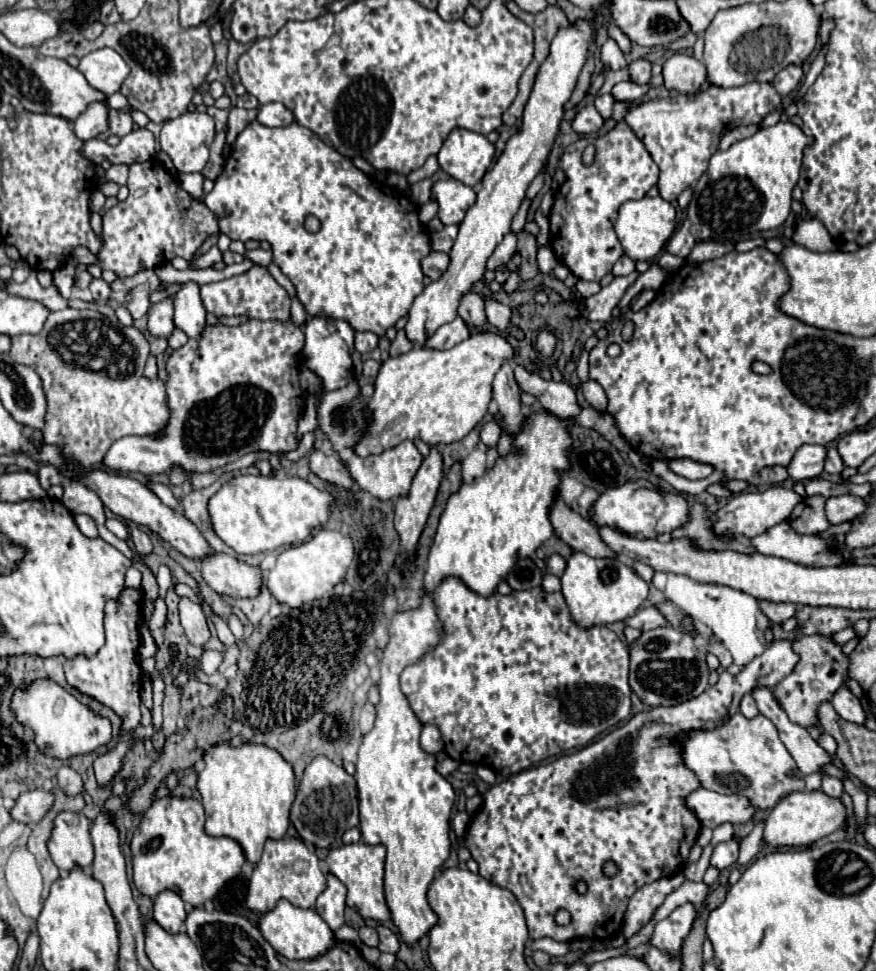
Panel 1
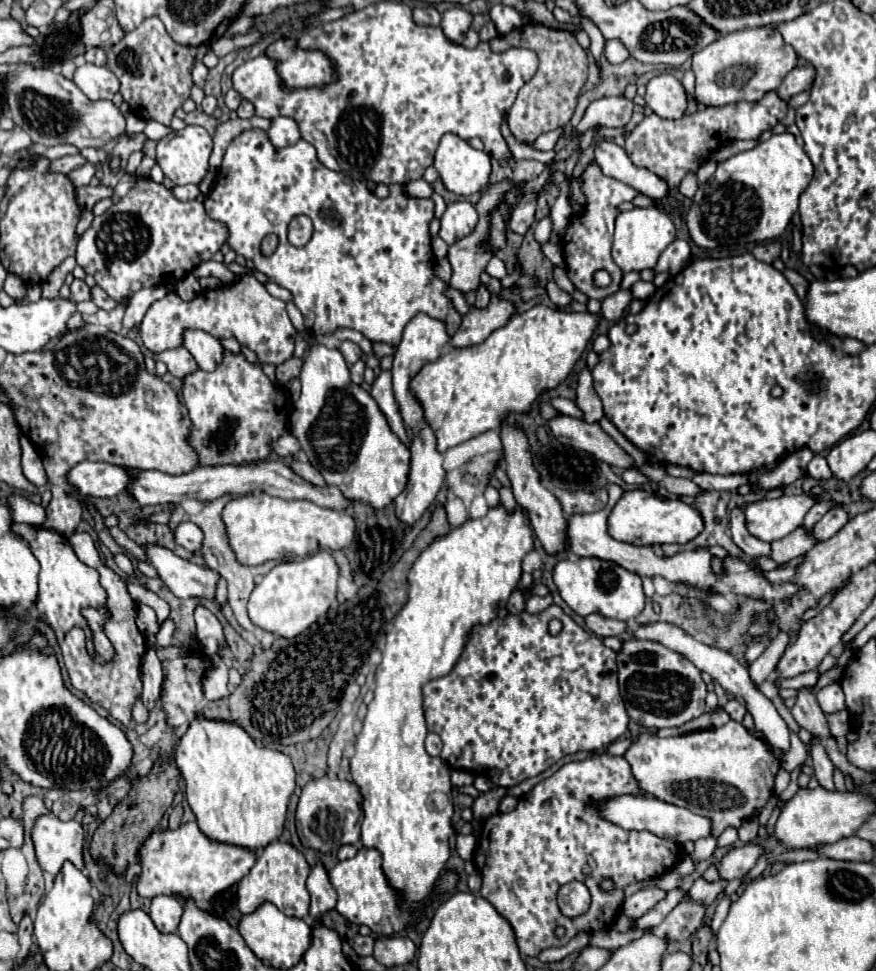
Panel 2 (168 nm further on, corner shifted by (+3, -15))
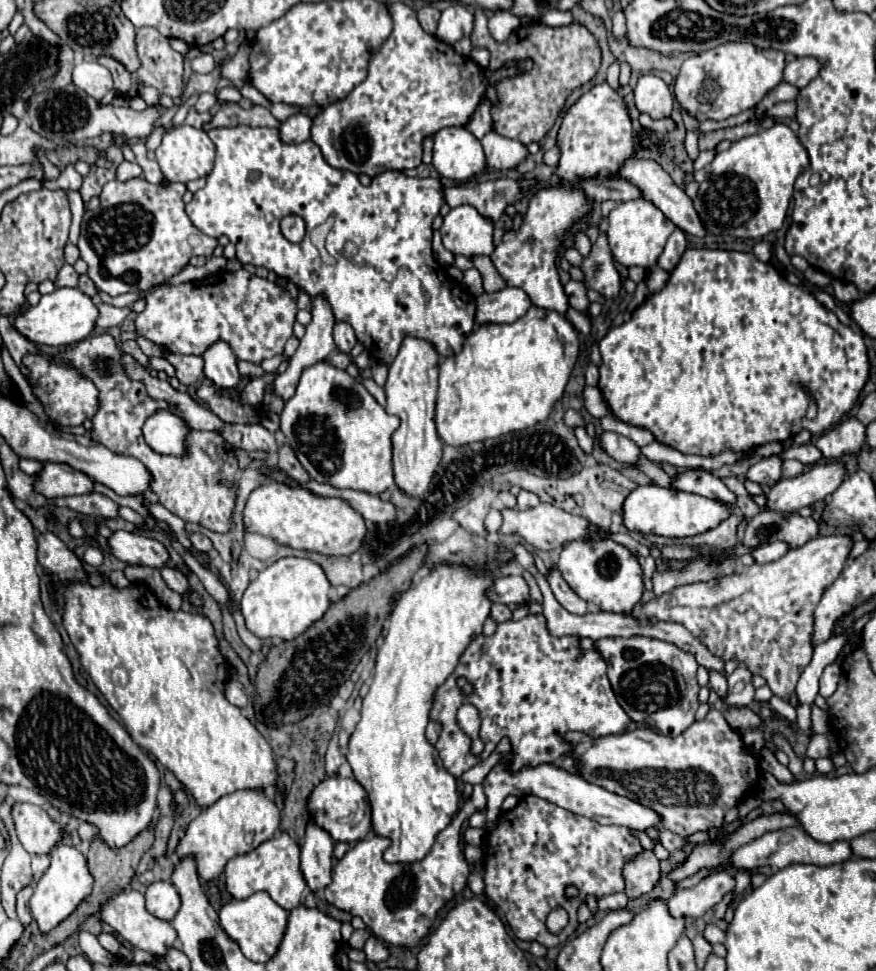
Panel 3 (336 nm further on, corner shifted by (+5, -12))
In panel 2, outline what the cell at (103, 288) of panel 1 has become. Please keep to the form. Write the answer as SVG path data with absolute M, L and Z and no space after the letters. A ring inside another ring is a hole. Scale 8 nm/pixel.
M74 279L74 281L72 281L70 293L72 293L72 299L74 299L76 303L90 299L90 287L88 287L82 279Z

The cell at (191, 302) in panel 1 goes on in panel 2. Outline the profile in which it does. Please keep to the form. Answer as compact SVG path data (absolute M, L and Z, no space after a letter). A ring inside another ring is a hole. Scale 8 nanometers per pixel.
M186 331L184 347L194 355L202 371L214 371L220 365L220 359L224 357L224 347L220 339L204 331Z

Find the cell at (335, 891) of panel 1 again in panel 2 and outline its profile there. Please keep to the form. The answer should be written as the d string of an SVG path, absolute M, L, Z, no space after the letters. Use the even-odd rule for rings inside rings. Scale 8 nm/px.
M316 863L312 867L306 887L310 891L310 915L312 915L314 923L318 923L322 913L336 907L336 899L338 899L332 883L328 881L328 873L322 863Z

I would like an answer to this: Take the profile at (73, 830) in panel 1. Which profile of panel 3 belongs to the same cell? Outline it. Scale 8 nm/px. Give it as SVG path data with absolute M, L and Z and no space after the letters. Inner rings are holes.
M16 802L12 808L16 832L30 854L50 854L52 848L66 840L66 826L54 822L42 808Z

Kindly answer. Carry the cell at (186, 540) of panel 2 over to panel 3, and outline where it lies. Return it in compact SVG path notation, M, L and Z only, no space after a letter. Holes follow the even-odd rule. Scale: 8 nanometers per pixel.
M194 532L194 534L190 534L188 536L190 538L190 542L192 542L192 546L196 548L196 550L200 550L200 552L208 552L210 548L212 548L212 544L210 544L210 540L204 536L204 534L200 534L200 532Z

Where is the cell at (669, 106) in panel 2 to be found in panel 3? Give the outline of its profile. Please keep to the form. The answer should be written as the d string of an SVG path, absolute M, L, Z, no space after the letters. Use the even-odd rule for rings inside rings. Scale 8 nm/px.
M644 74L638 80L634 98L636 98L636 108L640 112L650 114L652 120L668 118L676 102L668 84L660 76L654 76L654 74Z

